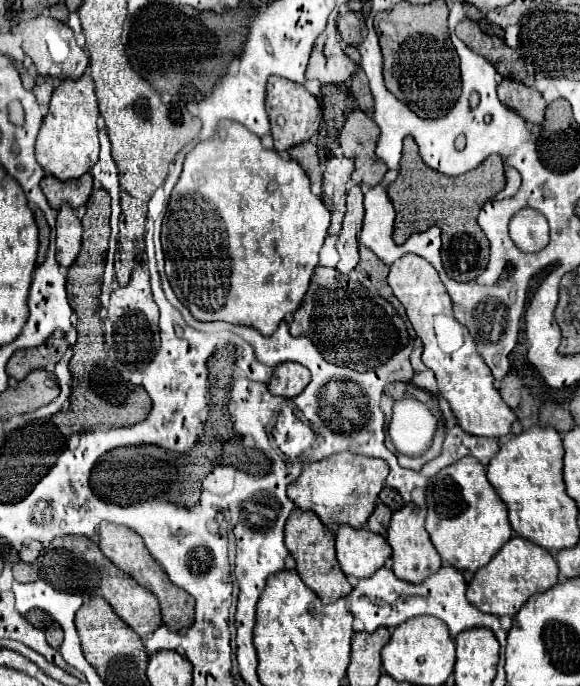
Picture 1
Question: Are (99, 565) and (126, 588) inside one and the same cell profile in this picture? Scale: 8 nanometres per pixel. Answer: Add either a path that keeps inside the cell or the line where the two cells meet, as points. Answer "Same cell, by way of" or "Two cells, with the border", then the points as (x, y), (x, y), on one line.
Same cell, by way of (110, 580)

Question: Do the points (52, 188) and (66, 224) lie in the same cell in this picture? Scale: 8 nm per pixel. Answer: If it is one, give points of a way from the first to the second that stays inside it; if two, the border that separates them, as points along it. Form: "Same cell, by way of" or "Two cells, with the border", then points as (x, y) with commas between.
Two cells, with the border (58, 211), (64, 205), (70, 206), (71, 208), (73, 208), (73, 210), (76, 210)

